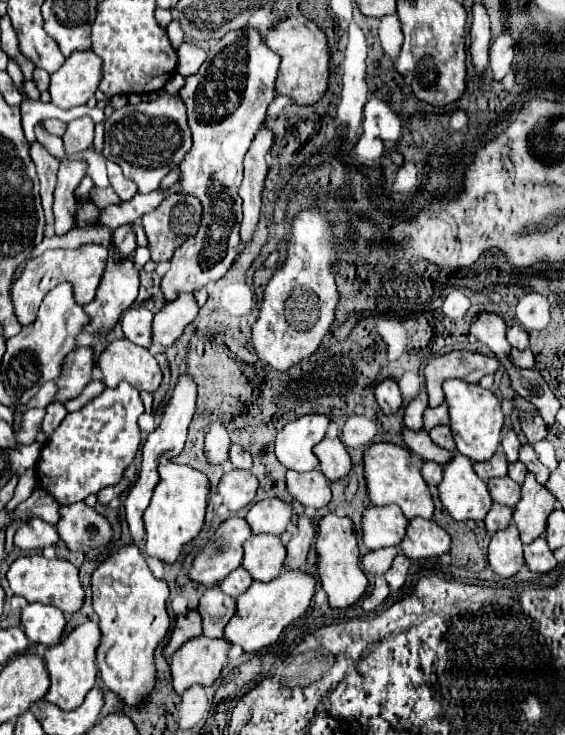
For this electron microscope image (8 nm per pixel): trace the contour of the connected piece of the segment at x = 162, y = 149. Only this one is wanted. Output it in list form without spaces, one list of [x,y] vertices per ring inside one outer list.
[[[163,90],[155,102],[141,102],[137,106],[123,106],[105,120],[103,156],[121,166],[123,174],[131,178],[141,194],[153,192],[163,176],[167,176],[187,150],[191,148],[191,130],[187,126],[185,104],[177,96],[167,96]]]

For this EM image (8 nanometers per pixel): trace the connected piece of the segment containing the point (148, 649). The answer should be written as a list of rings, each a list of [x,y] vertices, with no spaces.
[[[135,544],[119,548],[107,556],[91,576],[93,608],[99,616],[101,644],[97,648],[97,666],[109,690],[119,694],[131,706],[143,704],[155,686],[153,652],[169,630],[169,614],[165,602],[169,588],[155,578]]]

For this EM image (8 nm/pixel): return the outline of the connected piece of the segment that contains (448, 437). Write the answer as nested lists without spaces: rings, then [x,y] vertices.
[[[435,426],[435,428],[429,430],[429,436],[431,436],[431,440],[433,440],[437,446],[441,446],[441,448],[445,450],[454,451],[456,449],[449,426]]]

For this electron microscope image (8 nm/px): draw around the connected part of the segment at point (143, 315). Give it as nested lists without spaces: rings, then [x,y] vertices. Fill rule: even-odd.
[[[129,308],[121,320],[123,320],[125,338],[143,346],[143,348],[149,348],[153,312],[149,312],[147,308]]]

